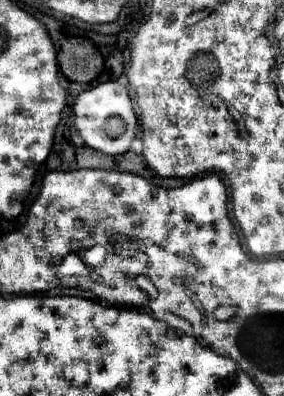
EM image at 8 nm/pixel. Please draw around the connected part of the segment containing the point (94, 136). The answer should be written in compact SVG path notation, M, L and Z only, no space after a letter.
M117 80L97 84L95 88L81 92L73 104L73 114L75 114L75 128L79 130L85 144L103 154L109 156L125 154L131 148L133 132L137 136L137 114L133 110L133 100L129 98L127 88Z

